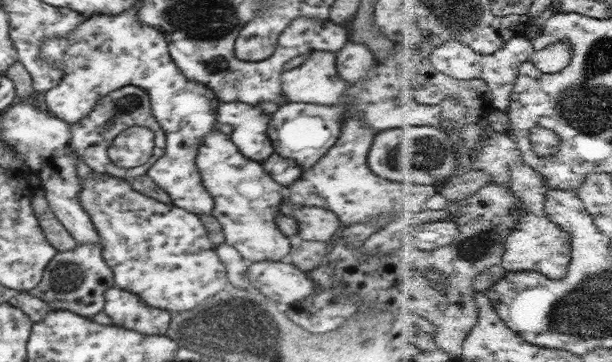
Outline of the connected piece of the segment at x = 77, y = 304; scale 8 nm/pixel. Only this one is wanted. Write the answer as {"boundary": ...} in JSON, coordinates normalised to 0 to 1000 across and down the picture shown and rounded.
{"boundary":[[[165,669],[126,677],[114,693],[93,699],[78,727],[65,782],[47,809],[72,829],[72,837],[85,843],[88,854],[111,856],[127,873],[150,878],[158,865],[168,862],[172,807],[188,790],[183,746],[170,724],[170,715]]]}

